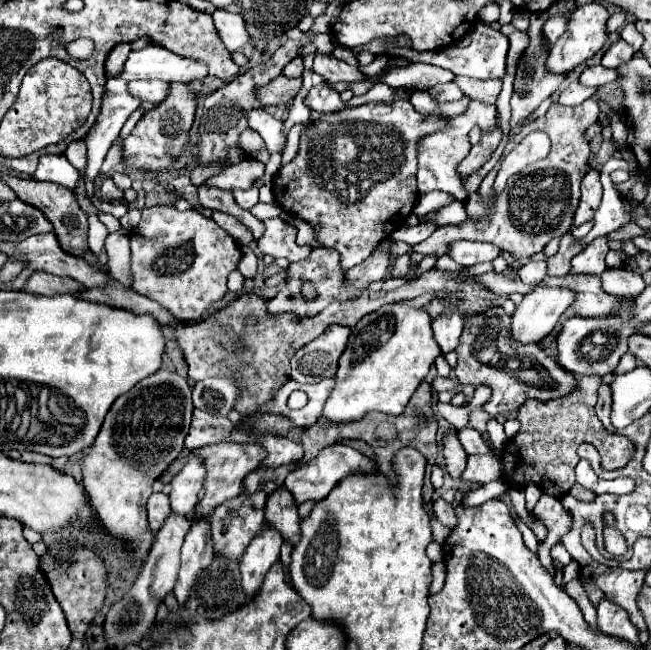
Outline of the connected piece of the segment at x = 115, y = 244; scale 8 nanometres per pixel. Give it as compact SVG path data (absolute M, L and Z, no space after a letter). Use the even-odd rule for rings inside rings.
M121 229L117 233L111 233L105 239L105 251L109 255L109 275L117 281L125 283L125 287L131 287L129 277L129 231Z

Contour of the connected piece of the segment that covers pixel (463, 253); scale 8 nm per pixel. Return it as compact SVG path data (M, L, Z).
M453 241L449 245L447 255L457 261L459 265L471 267L483 261L493 261L501 251L495 245L489 243L477 243L477 241Z

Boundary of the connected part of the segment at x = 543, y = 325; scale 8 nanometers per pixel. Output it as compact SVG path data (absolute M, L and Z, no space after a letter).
M537 285L529 291L513 313L513 339L521 343L539 343L541 337L553 331L559 317L575 301L575 291L569 287Z

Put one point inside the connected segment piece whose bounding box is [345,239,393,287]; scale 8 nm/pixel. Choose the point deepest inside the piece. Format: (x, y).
(377, 266)

